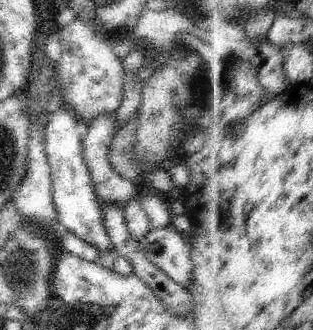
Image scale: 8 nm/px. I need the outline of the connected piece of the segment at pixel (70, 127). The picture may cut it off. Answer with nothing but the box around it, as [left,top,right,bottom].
[44,104,112,256]

